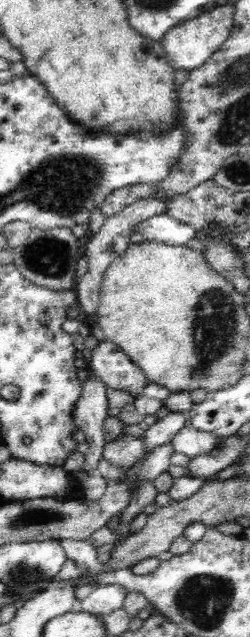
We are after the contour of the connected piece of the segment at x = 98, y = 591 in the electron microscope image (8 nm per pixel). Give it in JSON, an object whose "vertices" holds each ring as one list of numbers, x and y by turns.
{"vertices":[[96,585,87,597,78,600,76,609,103,618,123,606,127,593,121,585]]}

